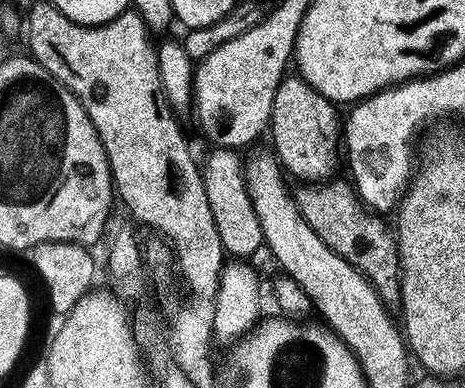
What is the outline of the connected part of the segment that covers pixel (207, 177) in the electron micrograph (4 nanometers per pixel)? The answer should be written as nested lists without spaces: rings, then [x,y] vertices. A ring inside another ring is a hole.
[[[213,148],[203,160],[202,179],[208,195],[217,231],[225,252],[238,259],[246,259],[263,246],[264,234],[254,213],[248,187],[244,179],[244,163],[233,148]],[[211,151],[213,151],[211,153]],[[205,162],[205,163],[204,163]]]

